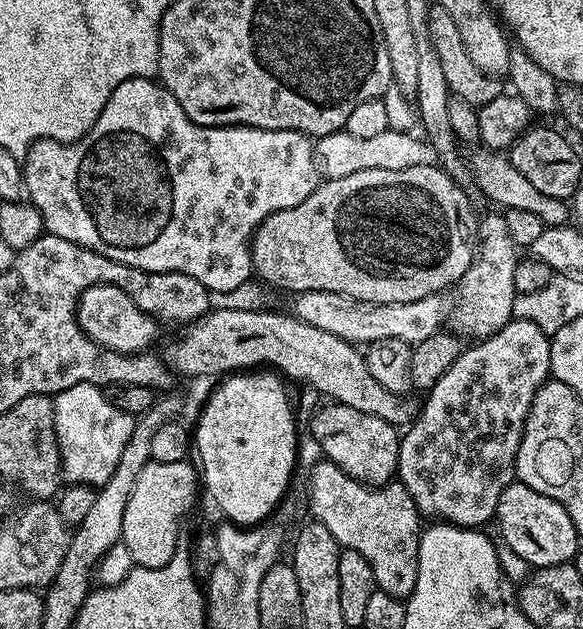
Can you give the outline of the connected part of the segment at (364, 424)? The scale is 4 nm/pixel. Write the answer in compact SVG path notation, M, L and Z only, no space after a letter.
M331 401L311 419L311 435L324 451L326 462L335 463L346 475L366 483L368 487L382 487L392 482L399 470L400 432L392 423L373 417L373 413L361 413L361 409L349 409L349 405Z

